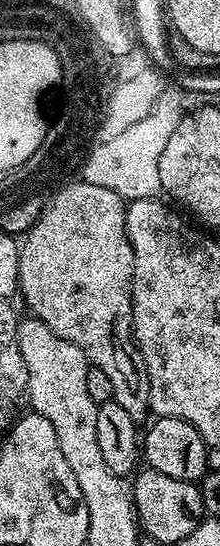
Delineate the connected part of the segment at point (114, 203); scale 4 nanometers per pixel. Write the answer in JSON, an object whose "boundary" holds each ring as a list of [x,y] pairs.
{"boundary":[[[68,181],[63,184],[46,203],[43,212],[39,215],[39,220],[32,225],[30,231],[22,236],[21,246],[19,248],[19,290],[18,294],[23,295],[23,299],[27,302],[27,307],[34,318],[40,319],[45,325],[49,325],[49,329],[53,329],[53,333],[57,333],[57,337],[61,337],[65,341],[69,341],[73,345],[77,345],[85,353],[88,364],[97,369],[101,369],[101,373],[105,373],[105,377],[109,377],[109,381],[113,381],[112,400],[117,405],[121,405],[121,409],[125,409],[125,413],[129,413],[129,417],[136,421],[142,421],[146,415],[149,415],[151,406],[149,405],[149,377],[147,371],[137,354],[135,340],[133,338],[133,328],[131,326],[131,278],[133,277],[133,249],[129,245],[129,237],[125,229],[125,213],[127,208],[125,201],[117,193],[113,193],[113,189],[105,189],[101,185],[89,185],[82,181]]]}

